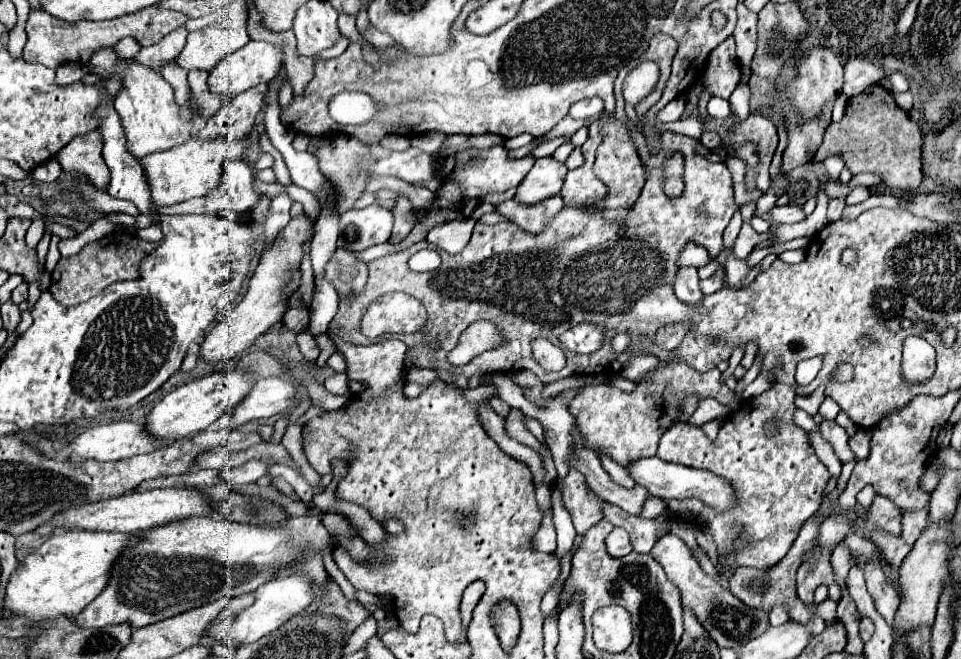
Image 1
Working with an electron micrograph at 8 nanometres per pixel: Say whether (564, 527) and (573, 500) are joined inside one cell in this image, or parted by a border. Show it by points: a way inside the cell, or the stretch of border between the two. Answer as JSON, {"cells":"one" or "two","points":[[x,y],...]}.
{"cells":"two","points":[[557,487],[562,493],[564,507],[570,512],[578,535]]}

